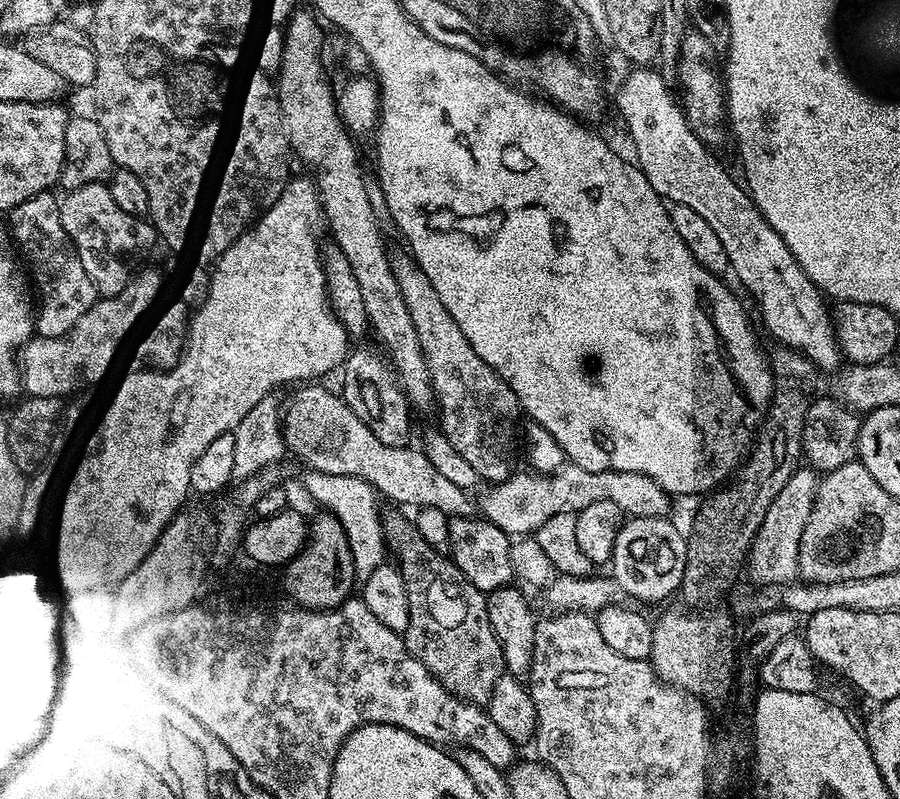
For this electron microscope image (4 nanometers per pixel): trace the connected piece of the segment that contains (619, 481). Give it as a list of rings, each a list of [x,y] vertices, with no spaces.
[[[565,466],[559,472],[541,474],[533,470],[517,471],[501,484],[485,487],[485,492],[478,496],[479,513],[498,526],[509,537],[531,537],[546,522],[550,522],[558,514],[581,512],[586,506],[594,506],[594,502],[614,502],[624,509],[629,517],[654,518],[669,515],[673,497],[654,478],[646,478],[646,474],[637,472],[591,472],[575,466]]]

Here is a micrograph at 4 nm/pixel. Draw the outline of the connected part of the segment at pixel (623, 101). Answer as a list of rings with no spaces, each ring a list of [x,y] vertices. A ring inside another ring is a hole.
[[[636,66],[631,70],[633,72],[625,78],[624,85],[616,96],[616,104],[620,107],[621,114],[628,119],[628,132],[636,143],[635,159],[650,186],[665,201],[673,205],[690,206],[690,210],[697,212],[701,218],[706,218],[706,223],[714,229],[714,234],[718,234],[722,246],[726,246],[726,258],[731,271],[736,271],[741,286],[756,299],[769,334],[780,340],[776,342],[791,348],[793,352],[801,352],[817,369],[825,368],[826,371],[835,373],[841,367],[842,353],[840,344],[836,341],[834,316],[830,308],[828,312],[829,301],[824,293],[805,274],[794,254],[790,254],[790,246],[782,242],[778,230],[770,226],[770,222],[758,210],[751,195],[741,185],[740,189],[735,178],[712,157],[713,149],[697,138],[688,124],[681,101],[676,101],[676,96],[668,89],[667,82],[655,72],[657,69],[652,66]]]

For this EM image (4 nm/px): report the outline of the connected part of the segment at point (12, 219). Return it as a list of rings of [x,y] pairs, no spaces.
[[[41,190],[7,213],[6,220],[15,251],[24,255],[32,271],[32,280],[36,283],[36,292],[40,295],[40,308],[38,304],[38,315],[34,320],[35,331],[41,336],[62,336],[85,309],[96,302],[98,288],[86,270],[82,270],[76,247],[62,226],[60,200],[52,197],[48,190]]]

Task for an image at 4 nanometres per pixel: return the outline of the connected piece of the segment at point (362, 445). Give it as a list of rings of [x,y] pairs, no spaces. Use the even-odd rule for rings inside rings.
[[[304,386],[299,389],[288,414],[284,416],[284,435],[288,441],[288,447],[293,453],[297,452],[309,465],[309,469],[317,472],[325,472],[326,475],[356,476],[359,481],[371,484],[377,493],[400,503],[417,504],[417,509],[433,507],[442,510],[448,517],[470,516],[474,512],[474,500],[465,489],[454,486],[446,477],[430,463],[423,450],[415,447],[394,448],[386,446],[374,434],[367,419],[359,411],[356,412],[340,397],[335,396],[328,388],[312,388],[316,386]]]

